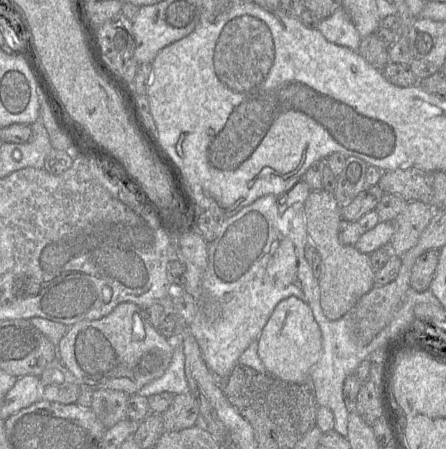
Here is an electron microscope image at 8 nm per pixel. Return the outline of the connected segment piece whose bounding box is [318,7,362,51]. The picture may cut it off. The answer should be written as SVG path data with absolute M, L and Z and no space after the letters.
M340 7L331 16L322 19L319 23L318 30L328 41L348 47L354 51L359 51L362 37L344 8Z

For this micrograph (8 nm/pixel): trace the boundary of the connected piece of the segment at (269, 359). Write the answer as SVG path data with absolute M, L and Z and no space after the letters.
M290 296L280 301L257 338L258 356L269 374L292 383L303 383L322 352L322 335L313 313L304 301Z

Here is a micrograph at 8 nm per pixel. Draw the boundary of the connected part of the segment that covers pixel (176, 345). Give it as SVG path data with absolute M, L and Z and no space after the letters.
M177 333L168 339L173 347L171 362L164 374L142 387L137 394L150 397L162 392L169 392L173 395L190 392L185 377L185 354L183 351L183 335Z

